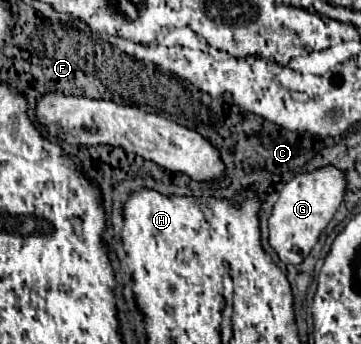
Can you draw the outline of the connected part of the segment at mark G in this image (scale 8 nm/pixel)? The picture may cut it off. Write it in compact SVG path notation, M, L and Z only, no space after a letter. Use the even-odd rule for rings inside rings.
M325 166L307 174L297 174L283 186L283 190L279 192L279 200L275 202L269 216L269 244L283 264L297 266L309 256L321 232L327 228L335 210L343 202L343 192L345 172L333 166Z

